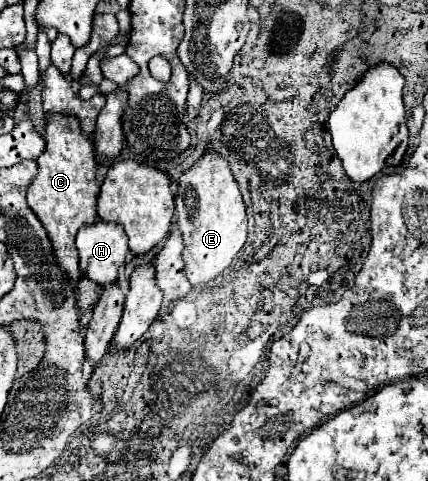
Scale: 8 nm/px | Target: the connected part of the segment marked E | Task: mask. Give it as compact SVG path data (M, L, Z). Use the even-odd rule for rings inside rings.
M204 154L184 172L176 194L176 222L184 238L184 270L192 286L202 286L220 276L246 242L246 210L238 184L220 154Z

